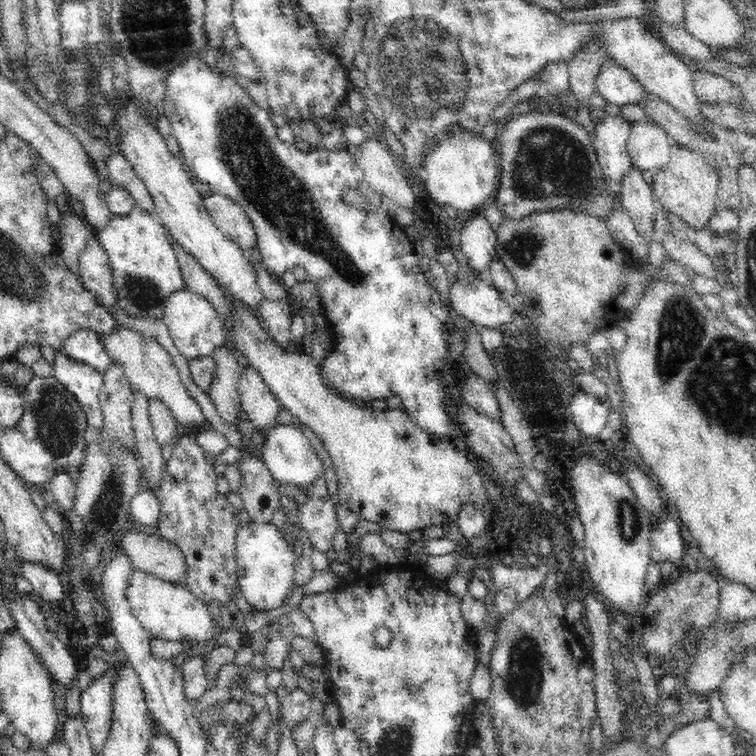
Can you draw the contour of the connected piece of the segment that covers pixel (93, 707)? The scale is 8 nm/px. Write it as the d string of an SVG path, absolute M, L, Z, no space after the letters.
M112 663L102 676L98 676L98 678L88 686L86 691L82 691L81 715L95 753L103 750L103 746L107 742L108 736L110 736L112 722L114 720L114 706L116 706L114 694L116 694L116 688L118 688L118 682L120 682L122 671L124 671L124 664Z

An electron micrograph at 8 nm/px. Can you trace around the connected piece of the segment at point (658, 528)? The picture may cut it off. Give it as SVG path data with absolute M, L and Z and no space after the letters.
M652 518L650 528L651 559L654 562L671 560L677 568L680 568L680 560L684 554L683 539L680 528L674 520L666 520L662 524Z

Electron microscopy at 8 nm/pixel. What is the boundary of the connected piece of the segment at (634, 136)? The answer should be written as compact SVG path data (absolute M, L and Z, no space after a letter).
M652 119L650 123L631 123L626 138L631 169L641 174L662 170L668 165L672 143L667 132Z

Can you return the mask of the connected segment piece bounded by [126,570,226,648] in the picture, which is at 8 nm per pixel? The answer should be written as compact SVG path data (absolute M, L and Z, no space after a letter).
M135 570L127 586L126 596L141 625L156 639L174 642L188 640L192 644L199 644L202 648L219 647L216 640L222 638L222 634L226 632L222 619L214 618L210 614L208 602L198 598L188 588L164 582L151 574Z

